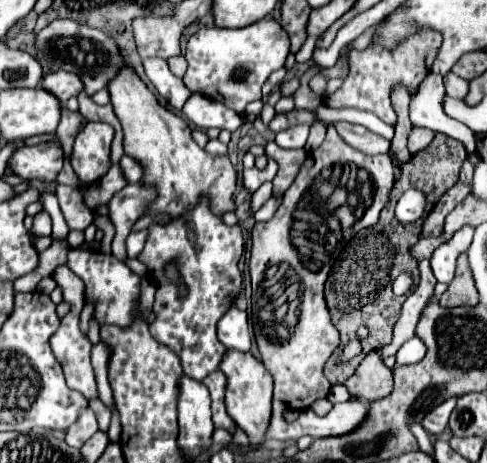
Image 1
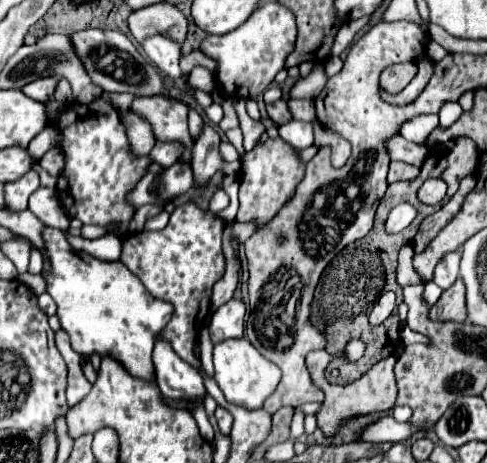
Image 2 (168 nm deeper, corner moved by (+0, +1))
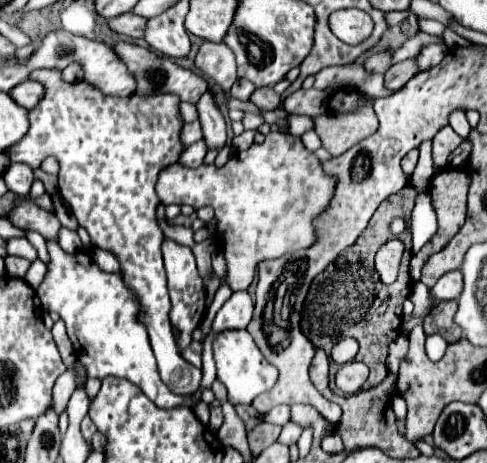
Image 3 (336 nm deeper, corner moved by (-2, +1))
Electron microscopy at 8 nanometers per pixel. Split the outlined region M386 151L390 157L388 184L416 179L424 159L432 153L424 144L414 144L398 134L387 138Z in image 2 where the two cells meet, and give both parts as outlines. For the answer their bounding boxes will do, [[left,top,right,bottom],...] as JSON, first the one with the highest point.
[[386,134,432,168],[388,160,420,184]]

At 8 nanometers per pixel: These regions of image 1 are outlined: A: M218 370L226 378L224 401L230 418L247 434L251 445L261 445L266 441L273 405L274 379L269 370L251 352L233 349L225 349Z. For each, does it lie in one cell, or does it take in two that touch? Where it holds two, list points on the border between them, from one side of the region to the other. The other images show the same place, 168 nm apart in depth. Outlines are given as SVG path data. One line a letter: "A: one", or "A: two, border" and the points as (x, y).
A: one

